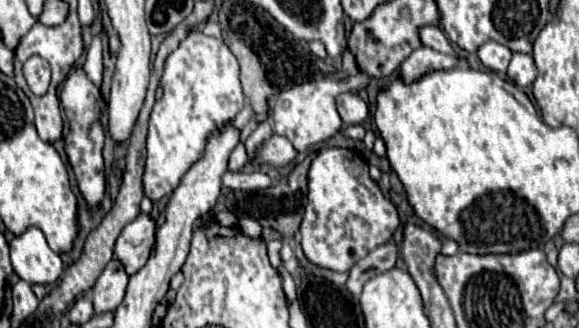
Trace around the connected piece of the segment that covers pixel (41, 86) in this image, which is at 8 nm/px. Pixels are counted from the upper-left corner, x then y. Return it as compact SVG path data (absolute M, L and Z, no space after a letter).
M32 56L23 65L23 73L29 89L35 95L45 95L51 83L50 66L41 57Z

